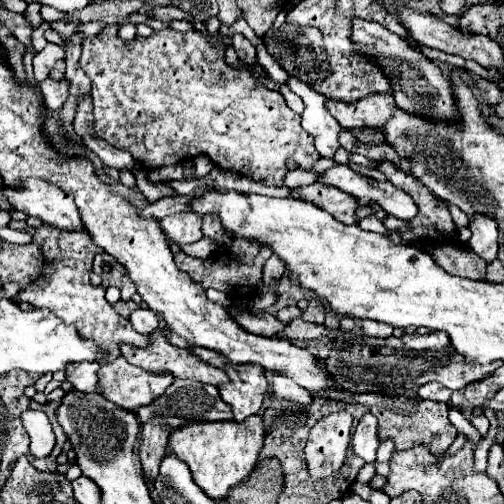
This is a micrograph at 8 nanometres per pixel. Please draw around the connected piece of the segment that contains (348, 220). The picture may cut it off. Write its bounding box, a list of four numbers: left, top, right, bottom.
[289,184,357,224]

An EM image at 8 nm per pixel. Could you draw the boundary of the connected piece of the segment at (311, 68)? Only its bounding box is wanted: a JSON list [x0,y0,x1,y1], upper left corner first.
[263,24,329,84]

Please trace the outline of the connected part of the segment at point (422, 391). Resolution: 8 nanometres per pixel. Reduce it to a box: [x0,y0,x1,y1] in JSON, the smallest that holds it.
[419,384,451,402]

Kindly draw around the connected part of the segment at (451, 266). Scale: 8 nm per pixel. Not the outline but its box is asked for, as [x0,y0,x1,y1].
[431,246,487,280]

